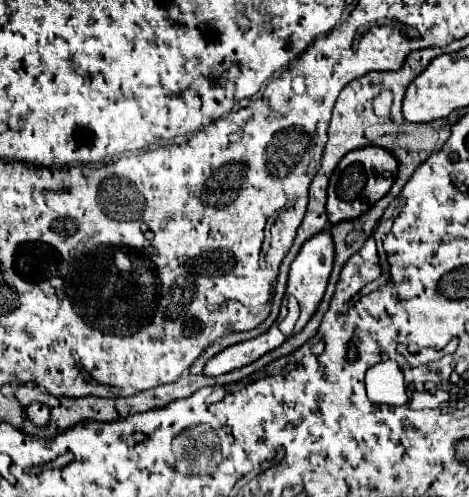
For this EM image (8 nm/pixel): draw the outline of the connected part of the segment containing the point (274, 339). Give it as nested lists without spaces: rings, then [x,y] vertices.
[[[283,303],[279,317],[277,317],[275,325],[273,325],[269,331],[265,331],[263,335],[259,335],[259,337],[255,337],[255,339],[229,345],[229,347],[223,349],[221,353],[217,353],[213,359],[209,359],[209,363],[205,365],[203,373],[205,373],[205,375],[223,375],[223,373],[229,373],[229,371],[233,371],[233,369],[239,369],[239,367],[243,367],[243,365],[253,363],[255,359],[259,359],[259,357],[265,355],[267,351],[279,347],[279,345],[283,343],[283,335],[281,335],[281,331],[277,331],[277,333],[279,333],[279,337],[277,337],[277,335],[275,335],[275,329],[277,329],[277,325],[279,325],[285,317],[287,317],[287,307],[285,307],[285,303]]]

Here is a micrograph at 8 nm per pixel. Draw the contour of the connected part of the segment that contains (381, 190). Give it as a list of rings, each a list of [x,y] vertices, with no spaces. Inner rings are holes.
[[[367,145],[355,151],[349,151],[339,165],[335,167],[331,179],[329,179],[329,189],[327,189],[327,215],[331,223],[355,219],[361,213],[365,213],[373,203],[377,203],[381,197],[389,193],[397,179],[399,171],[399,161],[397,157],[377,145]]]

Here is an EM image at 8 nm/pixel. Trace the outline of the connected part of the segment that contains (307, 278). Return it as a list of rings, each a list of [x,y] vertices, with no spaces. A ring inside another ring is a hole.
[[[327,229],[315,233],[315,237],[307,239],[299,251],[299,255],[295,257],[295,261],[291,263],[291,271],[289,271],[289,283],[287,283],[287,293],[285,297],[295,297],[299,301],[301,307],[301,317],[295,325],[295,333],[301,331],[305,327],[305,323],[309,321],[309,317],[315,313],[319,301],[323,299],[331,269],[333,269],[333,257],[335,257],[335,243],[333,237]]]

